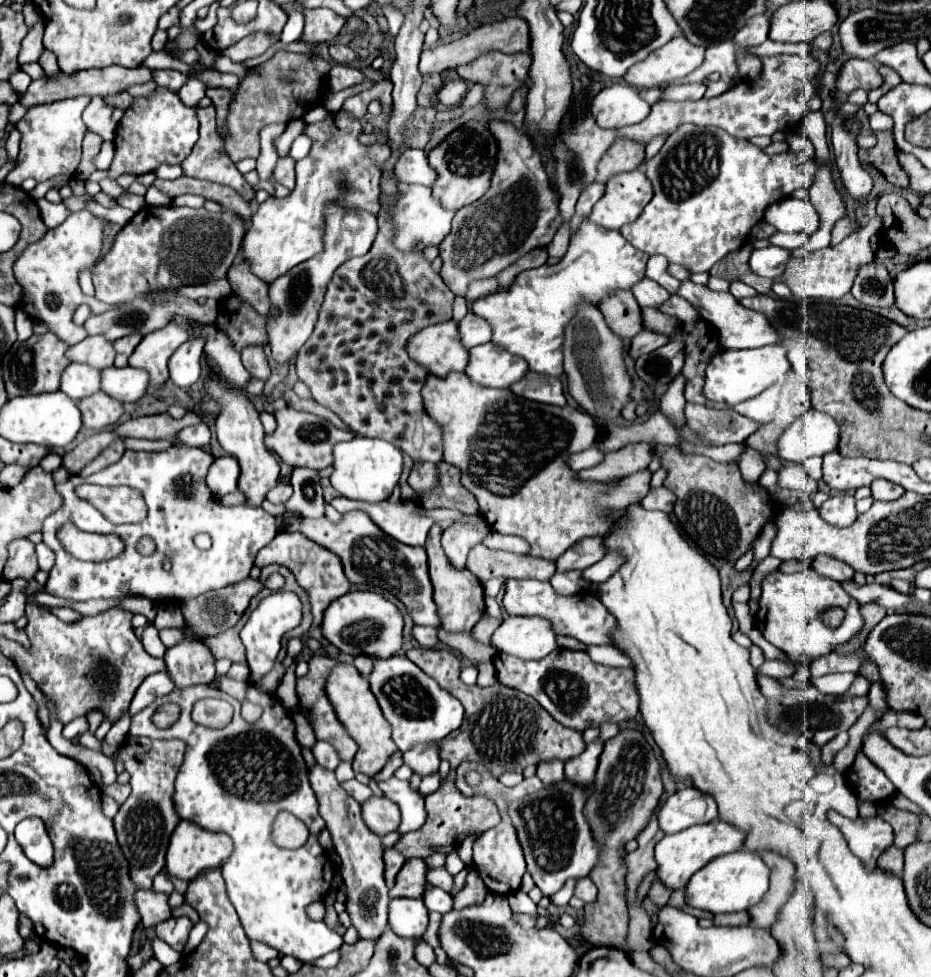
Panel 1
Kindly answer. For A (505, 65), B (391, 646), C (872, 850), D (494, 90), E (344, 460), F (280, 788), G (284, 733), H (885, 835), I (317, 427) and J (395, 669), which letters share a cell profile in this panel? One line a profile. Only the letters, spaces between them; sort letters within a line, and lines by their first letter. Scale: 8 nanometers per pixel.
A D
B
C H
E
F G
I
J

